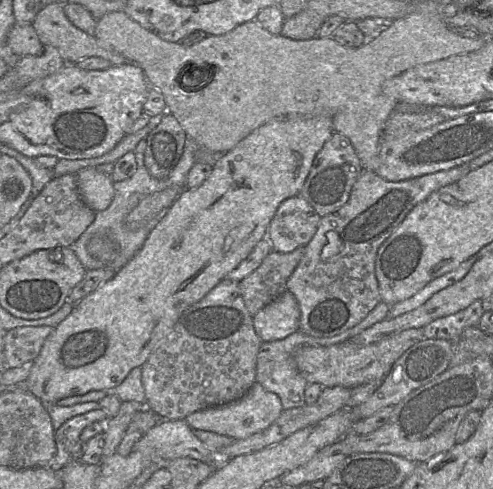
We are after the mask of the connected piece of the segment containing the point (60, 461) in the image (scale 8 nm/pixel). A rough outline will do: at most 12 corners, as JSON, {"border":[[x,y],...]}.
{"border":[[102,409],[71,418],[54,432],[56,453],[50,469],[80,460],[82,430],[106,423]]}

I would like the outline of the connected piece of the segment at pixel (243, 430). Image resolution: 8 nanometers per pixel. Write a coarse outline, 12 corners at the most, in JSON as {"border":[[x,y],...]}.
{"border":[[256,381],[240,399],[189,414],[192,430],[233,440],[268,428],[279,397]]}

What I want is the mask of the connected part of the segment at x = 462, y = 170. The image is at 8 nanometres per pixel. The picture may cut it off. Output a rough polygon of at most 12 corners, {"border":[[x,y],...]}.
{"border":[[466,163],[387,181],[362,169],[286,282],[298,331],[330,337],[381,300],[380,245]]}

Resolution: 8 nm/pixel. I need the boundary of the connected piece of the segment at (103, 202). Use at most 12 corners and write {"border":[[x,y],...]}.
{"border":[[88,167],[75,174],[79,193],[95,213],[114,196],[111,177]]}

